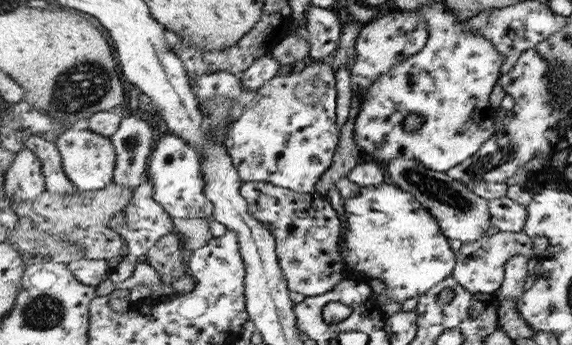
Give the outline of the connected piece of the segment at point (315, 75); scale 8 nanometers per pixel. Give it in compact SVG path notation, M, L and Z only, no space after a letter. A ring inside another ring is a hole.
M329 60L307 61L307 65L301 72L285 76L276 75L267 85L256 91L248 91L248 88L244 88L240 74L227 71L204 75L198 81L192 81L192 88L202 104L215 101L215 98L220 95L235 100L233 114L229 116L233 128L229 138L226 138L225 145L243 182L275 183L276 186L308 193L316 191L315 186L332 164L339 144L340 128L336 120L336 72Z

